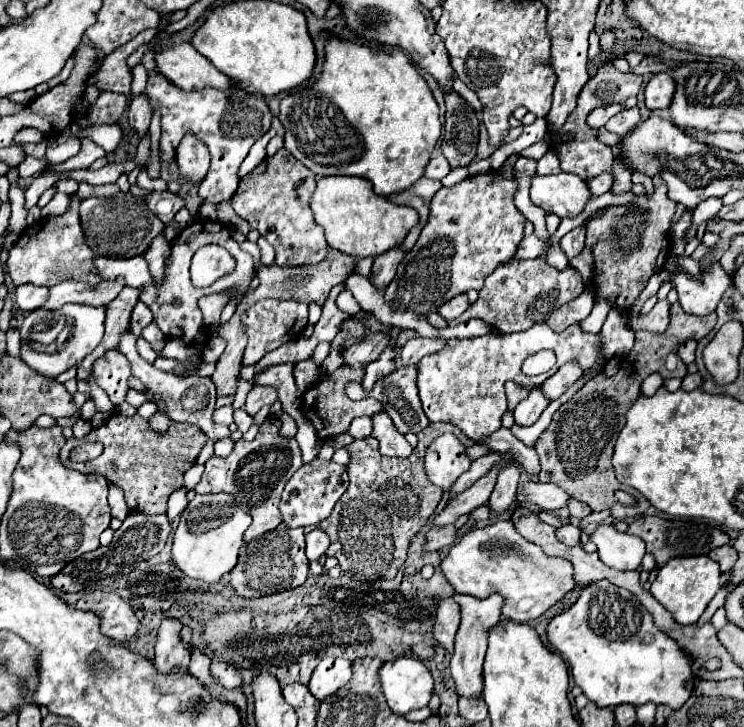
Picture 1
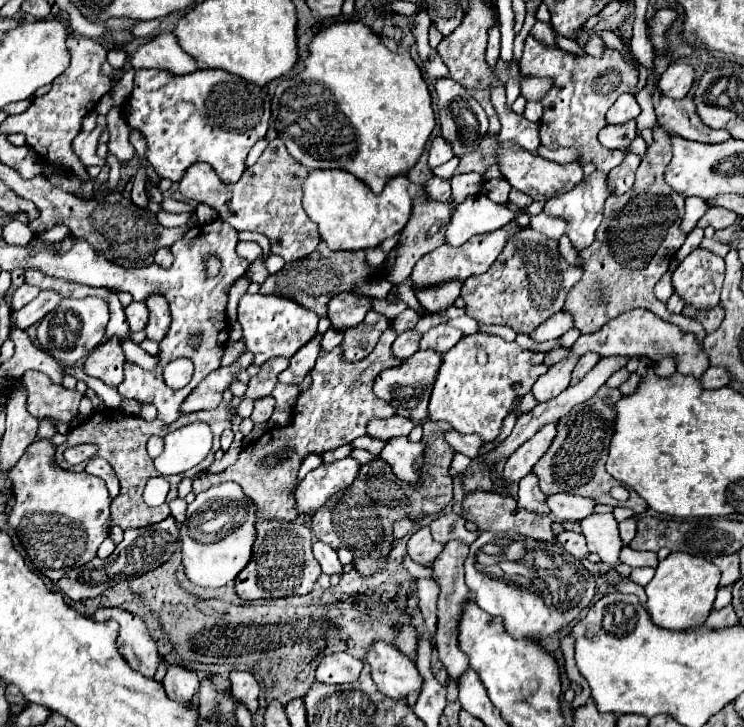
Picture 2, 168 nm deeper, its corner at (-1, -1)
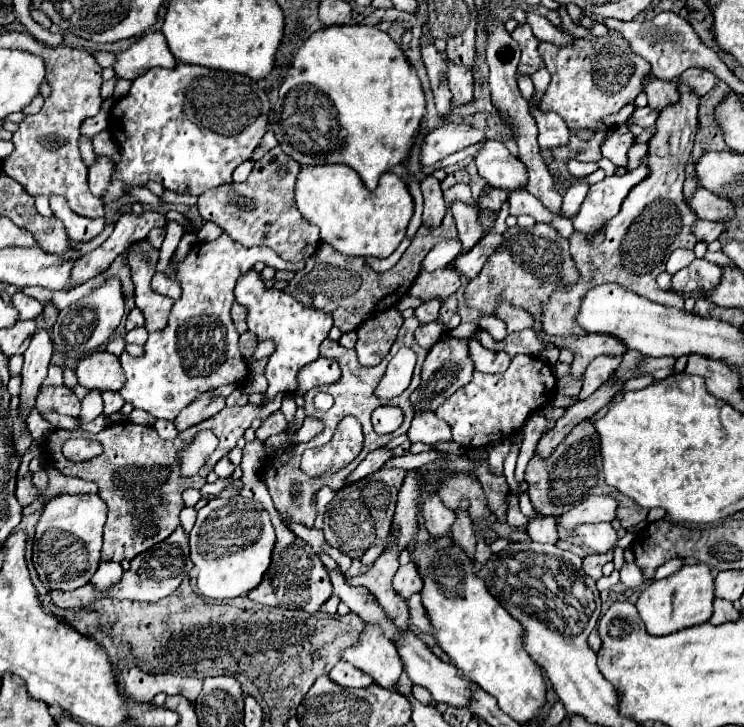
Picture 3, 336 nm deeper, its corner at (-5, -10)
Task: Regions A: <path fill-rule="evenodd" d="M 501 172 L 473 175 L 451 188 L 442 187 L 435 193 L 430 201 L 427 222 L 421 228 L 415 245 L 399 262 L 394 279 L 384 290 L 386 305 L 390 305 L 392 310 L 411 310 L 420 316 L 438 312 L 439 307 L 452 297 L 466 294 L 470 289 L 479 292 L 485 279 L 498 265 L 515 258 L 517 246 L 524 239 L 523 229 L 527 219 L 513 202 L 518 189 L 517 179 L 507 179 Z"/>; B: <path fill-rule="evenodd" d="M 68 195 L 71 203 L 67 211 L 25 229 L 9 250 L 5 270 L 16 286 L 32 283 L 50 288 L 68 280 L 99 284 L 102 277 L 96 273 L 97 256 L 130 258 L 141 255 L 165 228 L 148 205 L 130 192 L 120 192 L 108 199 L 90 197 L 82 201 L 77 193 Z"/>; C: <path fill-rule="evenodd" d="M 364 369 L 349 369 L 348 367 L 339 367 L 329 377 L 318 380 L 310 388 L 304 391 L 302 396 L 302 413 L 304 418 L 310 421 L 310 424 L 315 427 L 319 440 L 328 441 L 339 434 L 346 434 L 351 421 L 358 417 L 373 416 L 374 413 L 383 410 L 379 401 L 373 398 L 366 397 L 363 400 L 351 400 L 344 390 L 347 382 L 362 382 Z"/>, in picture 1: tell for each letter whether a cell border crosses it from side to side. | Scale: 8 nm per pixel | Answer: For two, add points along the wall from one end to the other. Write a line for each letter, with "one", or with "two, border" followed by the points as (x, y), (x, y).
A: one
B: two, border (82, 201), (79, 204), (78, 212), (84, 240), (98, 255)
C: one

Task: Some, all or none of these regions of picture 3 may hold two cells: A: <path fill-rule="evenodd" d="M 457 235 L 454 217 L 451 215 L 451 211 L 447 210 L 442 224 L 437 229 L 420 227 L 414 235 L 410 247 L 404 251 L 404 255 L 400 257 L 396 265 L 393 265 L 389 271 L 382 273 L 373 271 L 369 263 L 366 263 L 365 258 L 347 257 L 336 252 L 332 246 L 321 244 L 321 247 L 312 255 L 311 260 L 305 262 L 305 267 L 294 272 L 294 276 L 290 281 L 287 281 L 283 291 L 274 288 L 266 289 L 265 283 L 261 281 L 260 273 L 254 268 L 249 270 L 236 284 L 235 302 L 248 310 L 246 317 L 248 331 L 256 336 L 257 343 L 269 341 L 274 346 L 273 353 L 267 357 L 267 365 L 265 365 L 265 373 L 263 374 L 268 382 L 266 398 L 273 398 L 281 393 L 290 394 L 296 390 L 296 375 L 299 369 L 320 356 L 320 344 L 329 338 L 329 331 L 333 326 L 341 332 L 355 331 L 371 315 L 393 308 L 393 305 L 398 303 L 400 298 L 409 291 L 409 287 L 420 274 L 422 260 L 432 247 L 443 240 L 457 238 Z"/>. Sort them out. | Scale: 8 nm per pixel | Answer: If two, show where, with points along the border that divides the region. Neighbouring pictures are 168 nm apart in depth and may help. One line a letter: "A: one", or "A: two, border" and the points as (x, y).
A: two, border (283, 291), (291, 294), (306, 306), (323, 310), (331, 317), (333, 325)

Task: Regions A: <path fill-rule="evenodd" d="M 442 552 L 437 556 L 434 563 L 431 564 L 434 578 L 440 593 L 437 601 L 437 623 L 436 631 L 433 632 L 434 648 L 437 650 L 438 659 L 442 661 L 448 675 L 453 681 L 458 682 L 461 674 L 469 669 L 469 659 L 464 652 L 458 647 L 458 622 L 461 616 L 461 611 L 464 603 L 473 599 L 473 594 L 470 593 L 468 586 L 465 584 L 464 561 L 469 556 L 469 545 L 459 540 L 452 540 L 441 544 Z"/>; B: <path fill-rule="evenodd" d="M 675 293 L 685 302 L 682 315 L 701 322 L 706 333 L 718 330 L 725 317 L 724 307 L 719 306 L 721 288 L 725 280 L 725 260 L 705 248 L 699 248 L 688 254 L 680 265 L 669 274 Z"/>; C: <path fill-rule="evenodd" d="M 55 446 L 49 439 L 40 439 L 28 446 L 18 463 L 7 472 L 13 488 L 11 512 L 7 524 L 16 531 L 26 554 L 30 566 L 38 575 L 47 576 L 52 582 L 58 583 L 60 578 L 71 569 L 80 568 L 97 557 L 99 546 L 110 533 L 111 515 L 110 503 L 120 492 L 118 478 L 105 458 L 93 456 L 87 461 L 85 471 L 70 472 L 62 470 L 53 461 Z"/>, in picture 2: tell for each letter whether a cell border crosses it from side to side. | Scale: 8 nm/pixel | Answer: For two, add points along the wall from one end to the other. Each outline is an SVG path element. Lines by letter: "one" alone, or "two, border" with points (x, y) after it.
A: one
B: two, border (686, 305), (691, 304), (696, 308), (702, 309), (718, 306)
C: two, border (85, 470), (87, 473), (96, 475), (103, 481), (111, 499)

